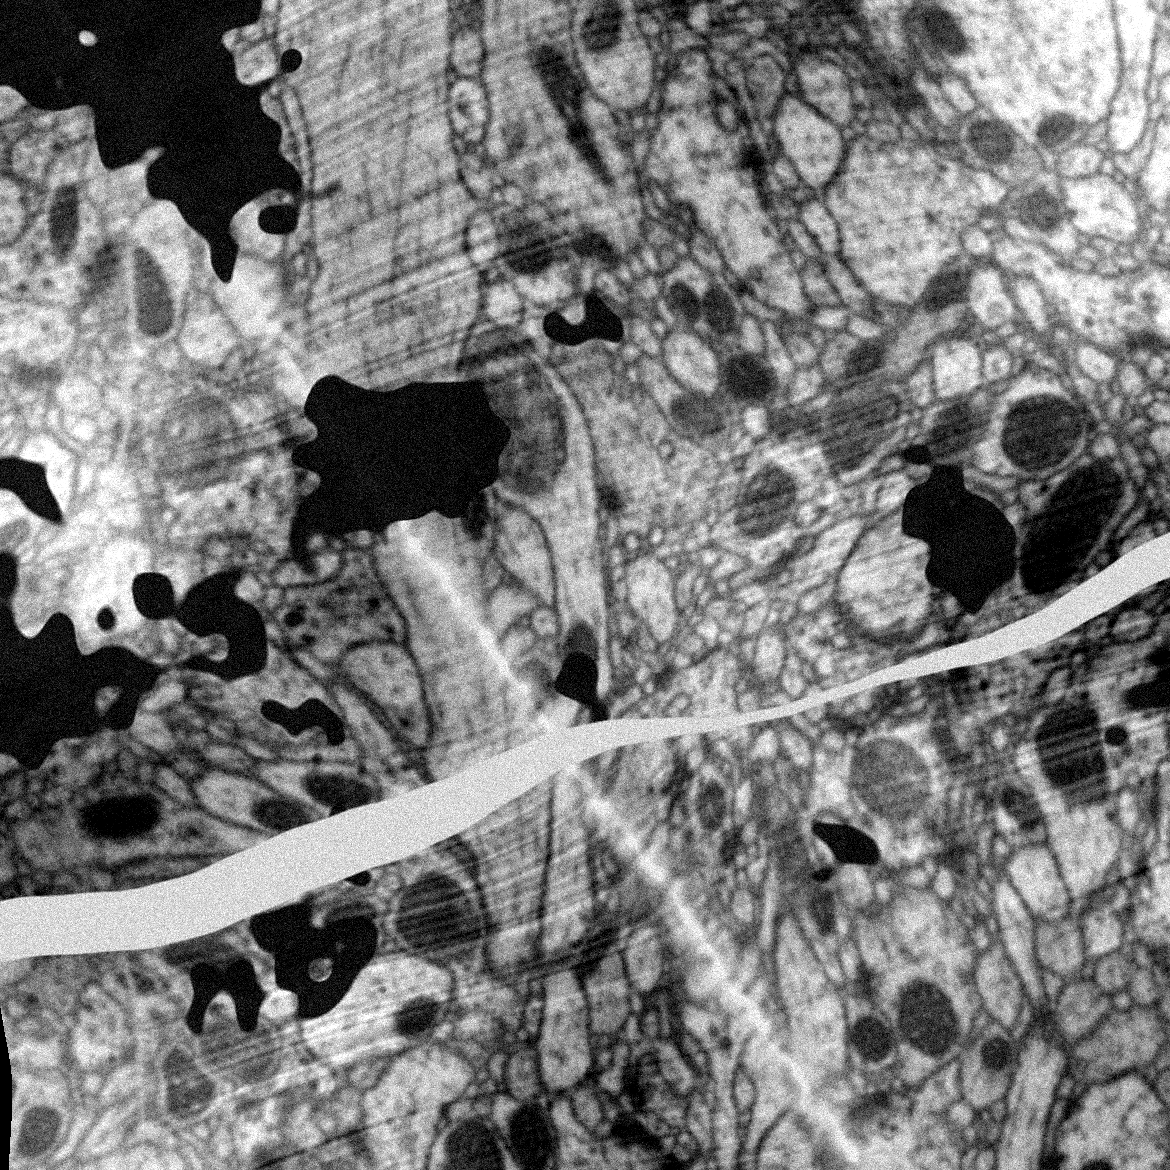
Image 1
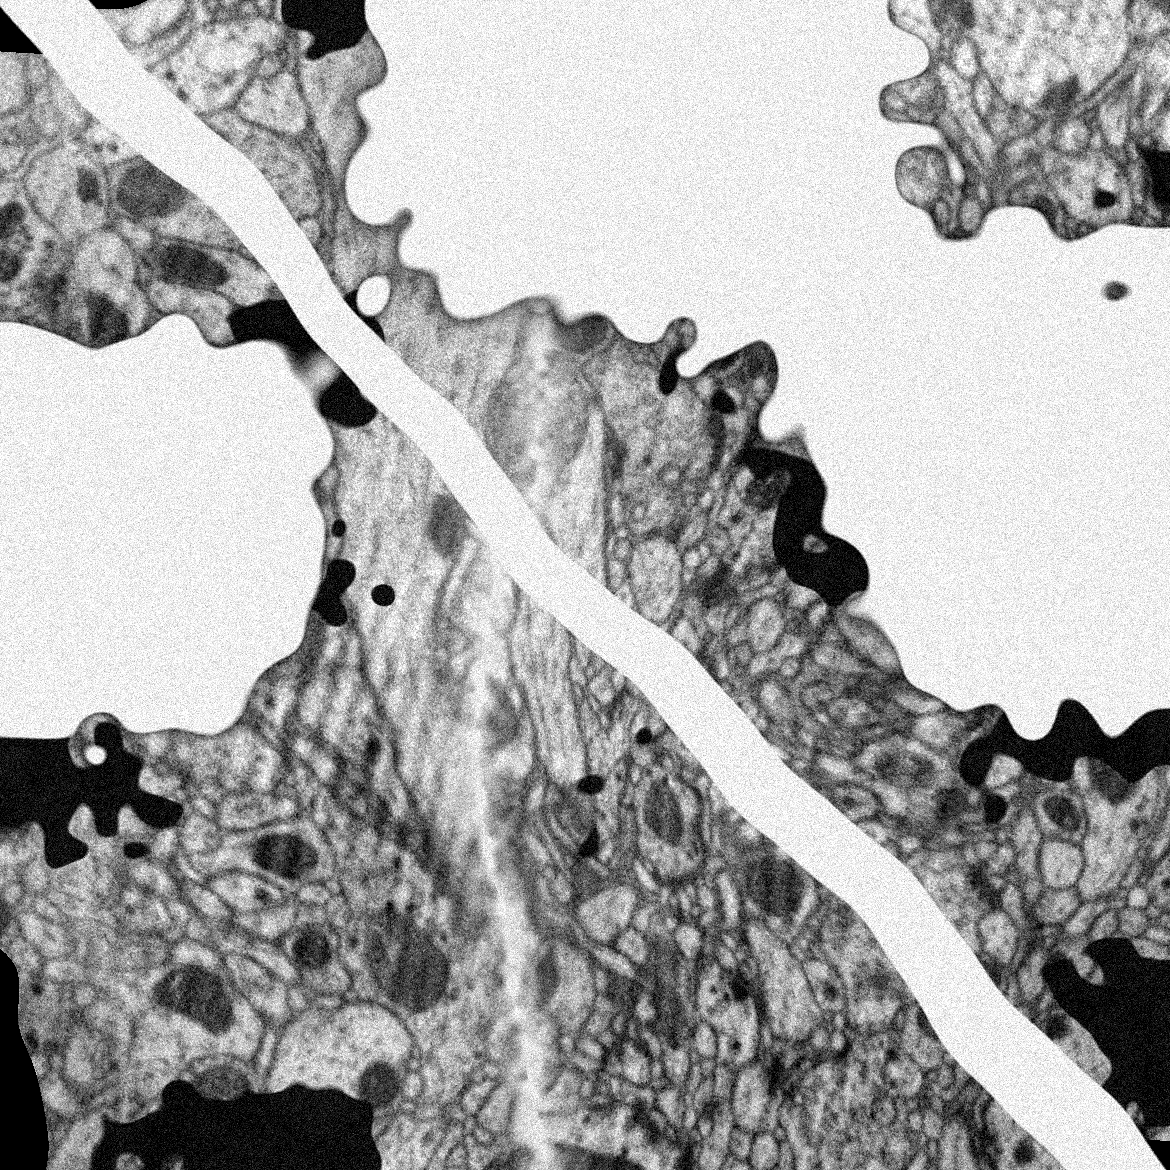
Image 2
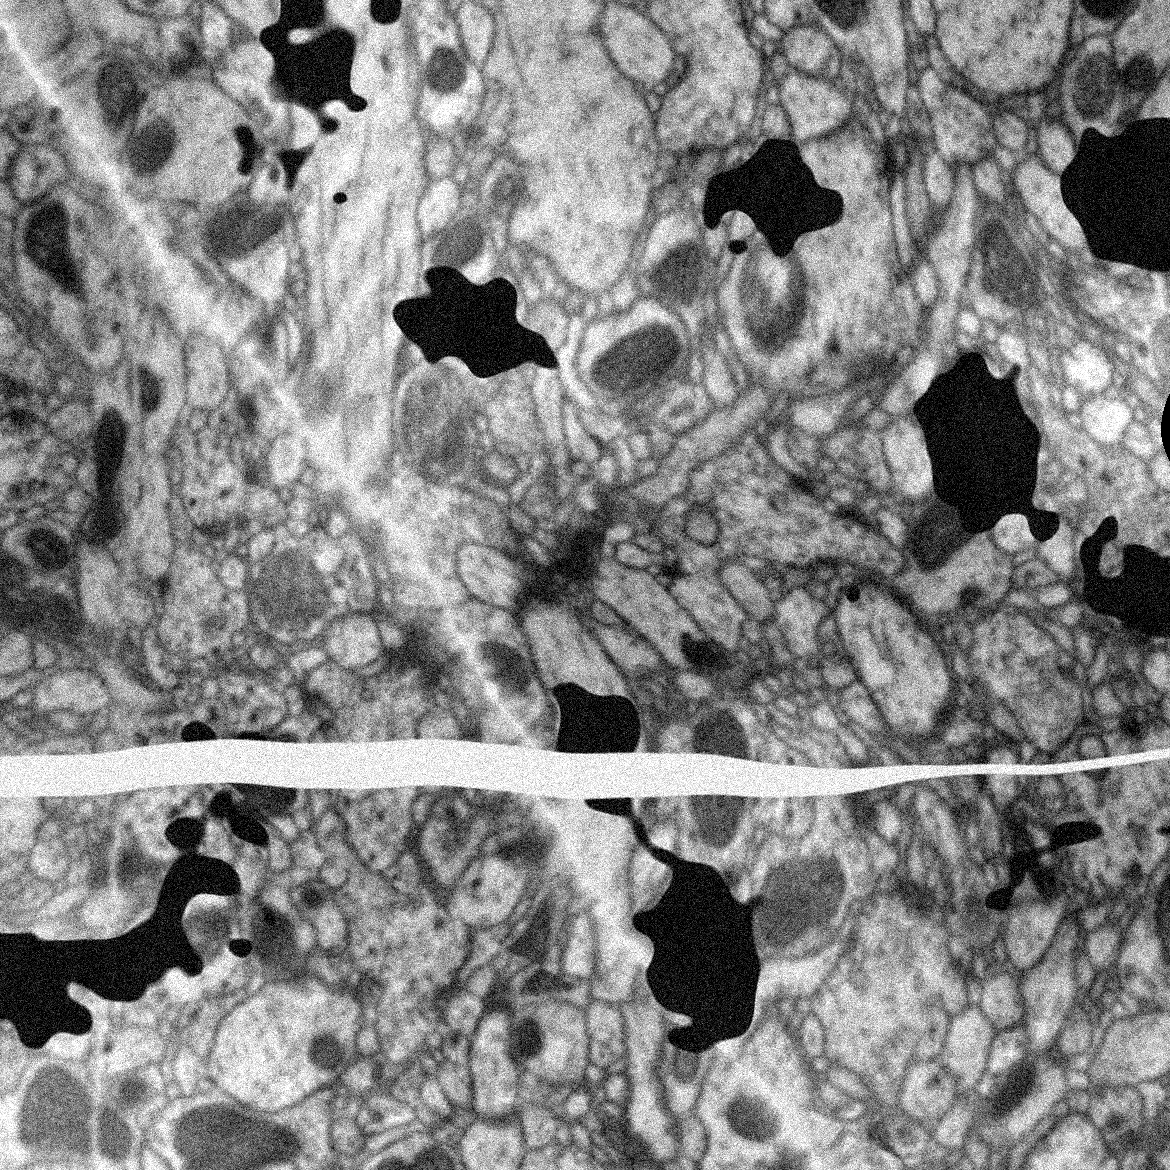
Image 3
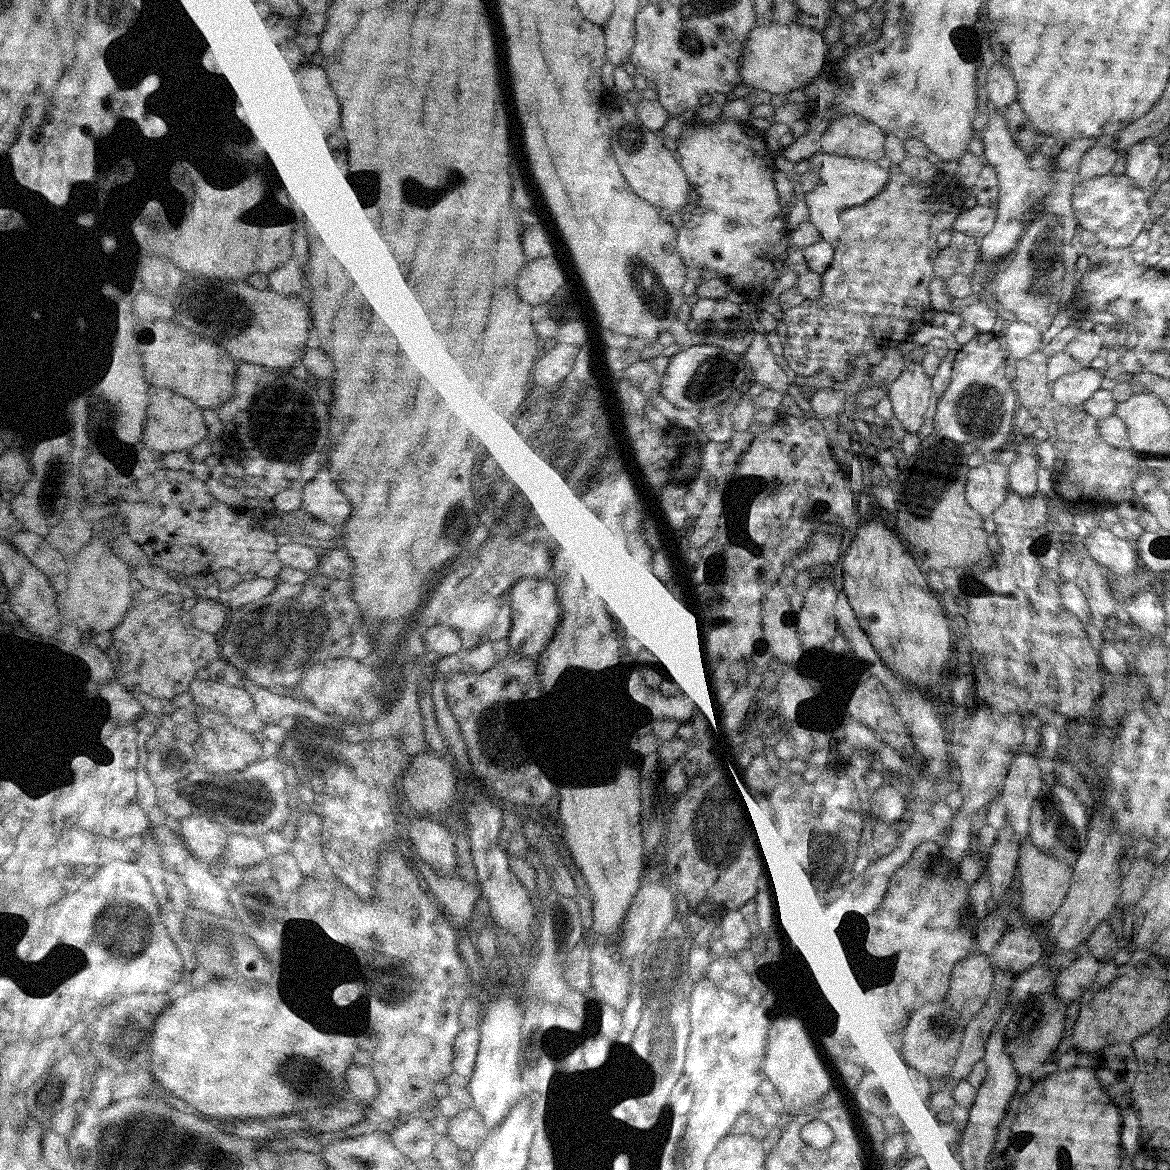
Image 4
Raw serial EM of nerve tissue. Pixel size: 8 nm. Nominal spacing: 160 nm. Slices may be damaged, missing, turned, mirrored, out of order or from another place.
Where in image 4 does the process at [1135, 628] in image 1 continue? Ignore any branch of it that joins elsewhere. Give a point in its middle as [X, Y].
[1145, 610]

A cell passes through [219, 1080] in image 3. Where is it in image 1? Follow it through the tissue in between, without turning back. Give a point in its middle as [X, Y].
[376, 1005]

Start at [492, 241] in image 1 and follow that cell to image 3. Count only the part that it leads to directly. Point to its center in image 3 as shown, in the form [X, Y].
[439, 205]

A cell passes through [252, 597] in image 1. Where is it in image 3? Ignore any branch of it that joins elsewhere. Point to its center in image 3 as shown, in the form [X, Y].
[233, 572]

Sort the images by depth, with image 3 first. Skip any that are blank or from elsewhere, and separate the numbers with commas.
3, 4, 2, 1

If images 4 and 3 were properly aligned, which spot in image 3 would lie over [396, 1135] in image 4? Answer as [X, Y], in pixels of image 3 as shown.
[403, 1090]

